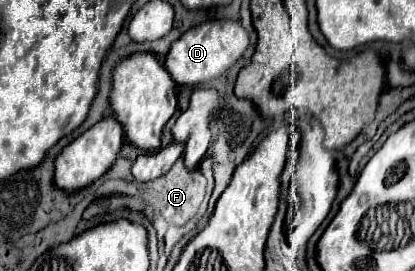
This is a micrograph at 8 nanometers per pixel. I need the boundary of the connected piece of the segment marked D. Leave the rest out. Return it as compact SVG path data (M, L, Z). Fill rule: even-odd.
M211 20L187 30L179 40L171 44L165 58L165 68L171 78L181 86L197 86L223 76L247 50L249 36L241 22L235 20Z

